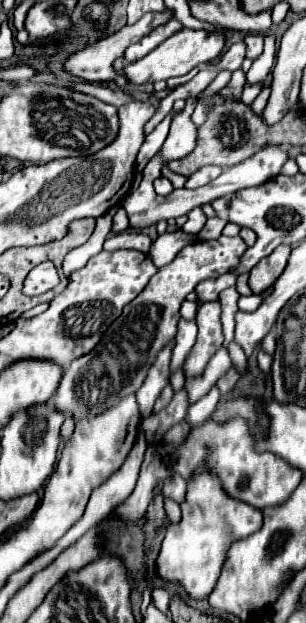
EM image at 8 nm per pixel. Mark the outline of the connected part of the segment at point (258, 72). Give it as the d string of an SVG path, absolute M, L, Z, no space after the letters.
M268 35L264 39L264 53L252 63L250 71L246 73L246 83L264 83L270 69L274 67L274 55L276 55L276 49L274 49L274 37Z

